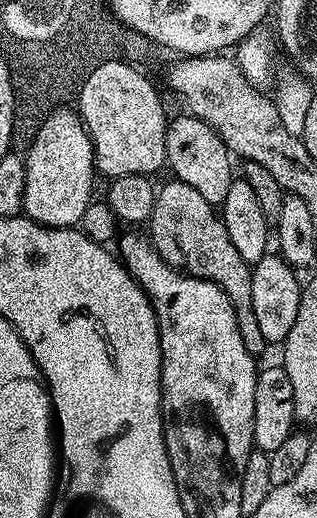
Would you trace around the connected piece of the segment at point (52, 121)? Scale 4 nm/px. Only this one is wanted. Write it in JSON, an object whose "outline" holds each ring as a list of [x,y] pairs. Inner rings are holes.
{"outline":[[[62,105],[39,125],[35,141],[24,156],[26,189],[24,214],[42,227],[76,228],[94,198],[93,142],[76,110]]]}

